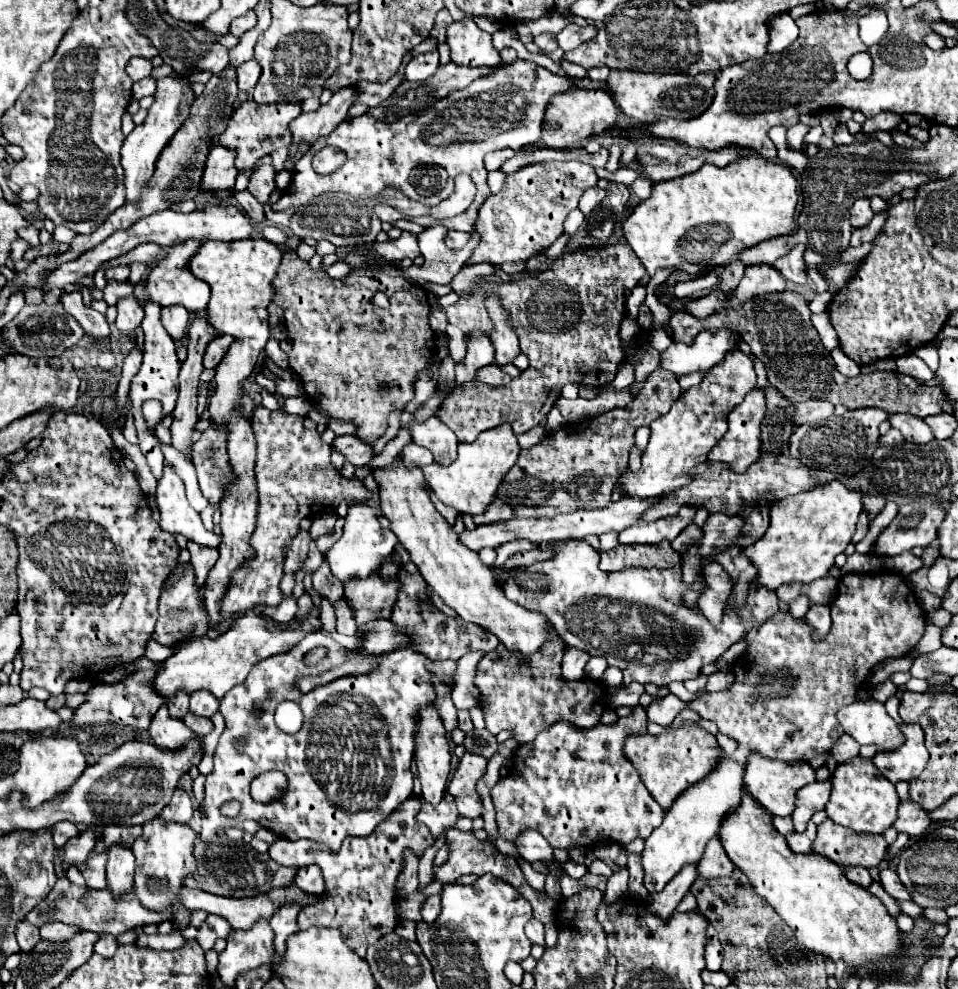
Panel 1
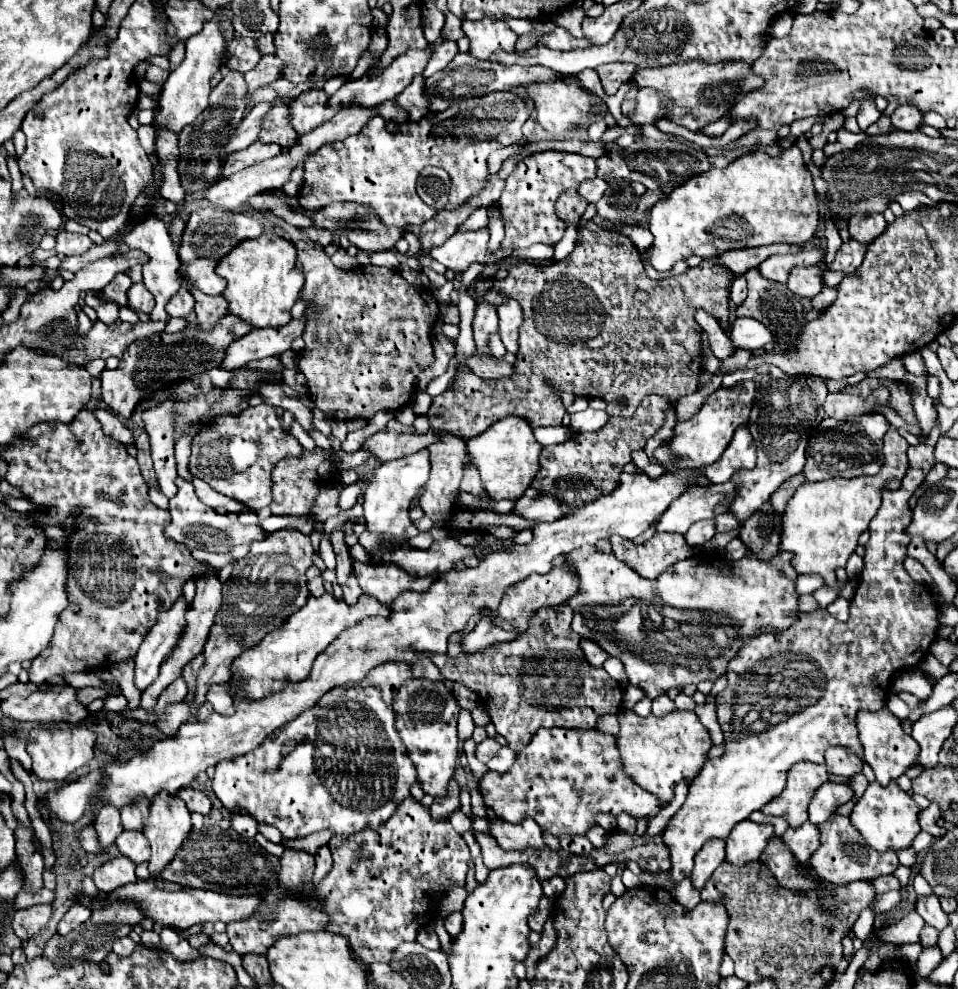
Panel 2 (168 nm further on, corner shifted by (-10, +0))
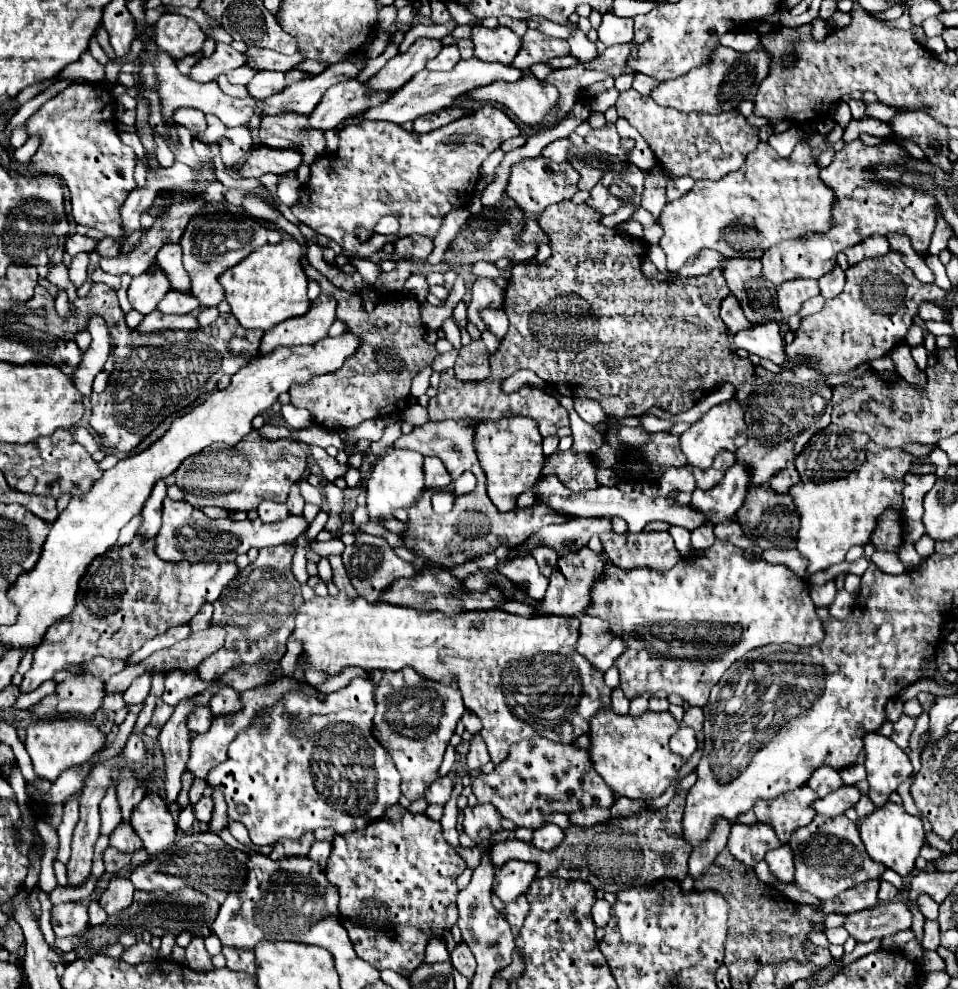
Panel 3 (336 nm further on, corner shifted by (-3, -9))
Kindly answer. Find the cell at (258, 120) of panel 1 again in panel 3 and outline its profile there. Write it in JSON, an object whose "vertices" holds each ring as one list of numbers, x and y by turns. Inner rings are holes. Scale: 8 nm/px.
{"vertices":[[356,80,340,82,336,86,332,86,330,90,326,90,326,94,318,102,318,106,312,110,312,114,308,116,310,126,314,126,316,130,322,130,322,132,332,130,344,118,360,114,362,110,368,110,370,106,378,106,388,96,390,94,370,92]]}

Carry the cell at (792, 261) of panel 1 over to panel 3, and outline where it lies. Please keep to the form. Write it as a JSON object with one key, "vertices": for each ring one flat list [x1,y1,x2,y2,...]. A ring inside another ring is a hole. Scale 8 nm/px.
{"vertices":[[790,280,776,288,778,292,778,308,784,316,796,314,808,298,820,294,816,280]]}

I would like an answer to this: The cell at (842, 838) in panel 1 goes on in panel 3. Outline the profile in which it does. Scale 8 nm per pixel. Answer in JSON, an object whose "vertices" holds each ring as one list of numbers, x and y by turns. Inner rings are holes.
{"vertices":[[816,816,810,824,798,828,788,844,794,850,794,864,798,866,798,876,806,878,804,888,808,892,814,892,822,900,836,898,838,892,844,892,860,882,882,878,882,874,886,872,886,866,872,862,872,858,866,854,856,824,850,822,846,816]]}

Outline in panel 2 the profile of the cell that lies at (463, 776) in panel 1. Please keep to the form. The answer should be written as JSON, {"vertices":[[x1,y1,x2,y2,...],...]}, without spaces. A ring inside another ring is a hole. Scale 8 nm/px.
{"vertices":[[485,739,483,743,477,745,477,759,483,761,483,763,487,763,499,751,499,747,501,745,495,739]]}

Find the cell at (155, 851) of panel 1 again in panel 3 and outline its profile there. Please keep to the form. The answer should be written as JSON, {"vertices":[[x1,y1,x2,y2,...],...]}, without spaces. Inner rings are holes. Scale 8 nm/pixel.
{"vertices":[[148,792,134,808,132,828,140,836,148,856,164,852,174,842,178,830,166,800,156,792]]}

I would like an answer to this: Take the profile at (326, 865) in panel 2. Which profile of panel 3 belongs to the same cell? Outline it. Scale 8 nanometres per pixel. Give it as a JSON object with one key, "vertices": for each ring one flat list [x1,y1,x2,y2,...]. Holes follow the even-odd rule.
{"vertices":[[314,842,314,846,310,848,310,854,308,858,316,864,320,864,320,868,326,868,326,860,328,860,328,854,330,854,330,848,332,844,330,842]]}

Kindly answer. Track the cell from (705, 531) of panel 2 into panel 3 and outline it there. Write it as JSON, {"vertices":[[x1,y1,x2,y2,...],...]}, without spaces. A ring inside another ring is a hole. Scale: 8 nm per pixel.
{"vertices":[[700,526,692,530,692,548,696,550,706,550,710,544,716,540,714,536,714,526]]}

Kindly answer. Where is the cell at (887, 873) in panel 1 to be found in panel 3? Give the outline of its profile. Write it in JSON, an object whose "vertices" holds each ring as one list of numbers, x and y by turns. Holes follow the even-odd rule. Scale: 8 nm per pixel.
{"vertices":[[926,920,922,946,924,946,926,950,936,950,936,948,940,946,940,924,938,924,936,920]]}

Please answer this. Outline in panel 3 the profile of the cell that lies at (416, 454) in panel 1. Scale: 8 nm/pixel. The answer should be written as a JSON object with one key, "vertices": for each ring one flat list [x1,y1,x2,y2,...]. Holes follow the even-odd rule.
{"vertices":[[392,450,384,454,372,468,372,474,366,482,366,508,370,514,370,522,382,524,382,514,392,514,396,508,410,508,420,494,424,492,424,472,422,472,424,456,412,450]]}

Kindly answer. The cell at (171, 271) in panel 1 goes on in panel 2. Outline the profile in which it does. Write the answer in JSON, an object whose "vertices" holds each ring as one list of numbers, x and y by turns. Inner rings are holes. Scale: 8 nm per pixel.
{"vertices":[[211,203,205,205,205,207,199,207,189,215,187,227,185,227,185,233,183,233,183,241,177,249,179,259,181,259,179,271,183,275,187,275,195,283,195,287,199,287,203,293,221,295,223,289,227,287,227,281,215,273,219,259,223,259,241,241,261,237,263,233,265,233,263,223,259,223,255,217,251,217,247,213,227,211,227,209,215,207]]}

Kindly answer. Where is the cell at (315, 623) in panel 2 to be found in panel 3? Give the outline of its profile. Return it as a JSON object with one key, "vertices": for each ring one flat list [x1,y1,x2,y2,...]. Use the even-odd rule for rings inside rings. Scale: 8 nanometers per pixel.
{"vertices":[[336,594,336,596,326,596,326,598,320,598,316,596,314,600,310,600,310,604,304,604,302,606,304,612,298,612,298,620,296,620,296,628,292,632,292,638,294,640,300,640,302,642,302,654,298,656,300,662,302,662,302,670,304,670,304,678,310,686,318,686,330,678,334,678,336,674,340,674,342,670,346,668,352,668,352,666,360,666,364,670,400,670,404,666,410,666,414,668,418,674,422,674,424,678,430,678,430,680,436,680,436,682,442,682,442,684,450,684,452,680,458,684,460,692,464,694,464,706,474,712,480,720,482,720,482,732,480,736,484,738,486,746,488,746,488,752,492,756,492,762,498,764,502,762,502,758,506,758,508,750,512,744,524,740,524,738,536,738,536,736,542,736,542,738,548,738,548,740,554,740,554,742,562,742,562,744,572,744,578,740,578,736,586,734,590,730,590,718,600,710,600,708,606,708,610,706,610,694,612,690,604,684,602,680,602,672,596,670,594,666,590,666,590,662,586,662,586,658,582,658,578,652,576,652,576,640,578,640,578,618,570,618,570,616,538,616,538,618,524,618,524,616,518,616,518,614,508,614,504,610,490,610,490,612,476,612,476,610,462,610,454,616,450,614,444,614,440,610,428,610,428,612,418,612,418,610,412,610,412,608,402,608,402,606,394,606,390,602,368,602,366,598,358,596,354,600,346,600,344,594]]}

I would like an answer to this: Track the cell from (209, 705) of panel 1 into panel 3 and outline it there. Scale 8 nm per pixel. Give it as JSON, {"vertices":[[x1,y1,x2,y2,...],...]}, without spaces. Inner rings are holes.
{"vertices":[[224,688,210,698,210,710,214,716,222,716,222,714,228,714,240,708,242,706,238,704,238,692,232,688]]}

